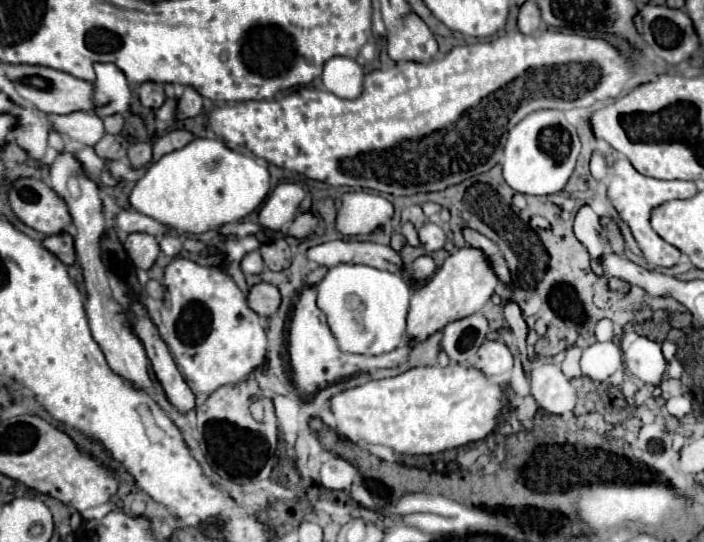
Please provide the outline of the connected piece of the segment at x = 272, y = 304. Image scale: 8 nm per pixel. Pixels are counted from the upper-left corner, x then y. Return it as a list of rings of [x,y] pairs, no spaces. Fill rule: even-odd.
[[[258,283],[250,287],[248,307],[256,311],[260,317],[270,317],[280,305],[280,291],[270,283]]]

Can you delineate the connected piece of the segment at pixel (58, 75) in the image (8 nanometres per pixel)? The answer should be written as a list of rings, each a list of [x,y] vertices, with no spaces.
[[[6,65],[6,75],[14,81],[16,91],[22,99],[30,101],[44,113],[70,115],[74,111],[94,111],[94,85],[82,79],[76,79],[64,71],[40,67],[40,65]]]

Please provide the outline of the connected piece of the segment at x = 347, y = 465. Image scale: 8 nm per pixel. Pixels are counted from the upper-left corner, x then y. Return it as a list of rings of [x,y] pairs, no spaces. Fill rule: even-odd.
[[[334,457],[322,465],[322,471],[320,471],[322,479],[320,481],[328,489],[342,491],[342,489],[350,489],[356,473],[358,473],[358,469],[354,467],[354,463],[350,463],[348,459],[342,459],[342,457]]]

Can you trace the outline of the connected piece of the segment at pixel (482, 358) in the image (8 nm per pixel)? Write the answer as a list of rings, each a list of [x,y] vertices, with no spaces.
[[[502,339],[486,341],[478,351],[476,367],[486,375],[502,375],[514,367],[514,353]]]

